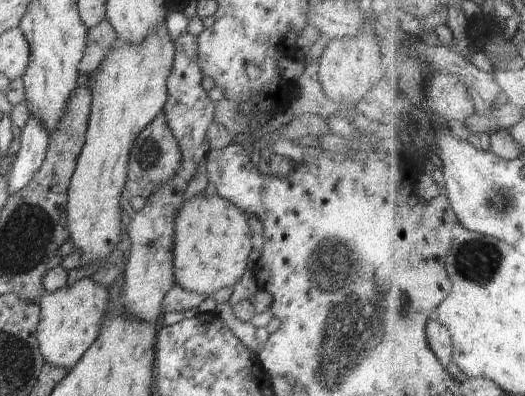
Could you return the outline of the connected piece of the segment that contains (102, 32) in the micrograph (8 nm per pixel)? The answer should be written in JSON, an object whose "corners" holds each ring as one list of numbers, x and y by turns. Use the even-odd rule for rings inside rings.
{"corners":[[107,20,100,25,90,28,88,31,88,41,86,41,86,51,80,63,78,63,78,74,91,76,97,71,106,57,106,53,115,46,119,40,114,27]]}

